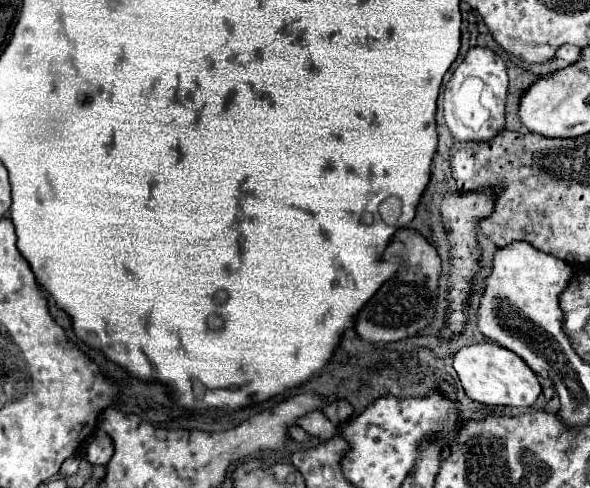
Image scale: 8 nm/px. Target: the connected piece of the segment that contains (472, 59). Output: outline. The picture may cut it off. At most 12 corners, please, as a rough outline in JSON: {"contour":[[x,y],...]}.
{"contour":[[471,48],[453,72],[445,122],[457,142],[505,126],[507,68]]}

